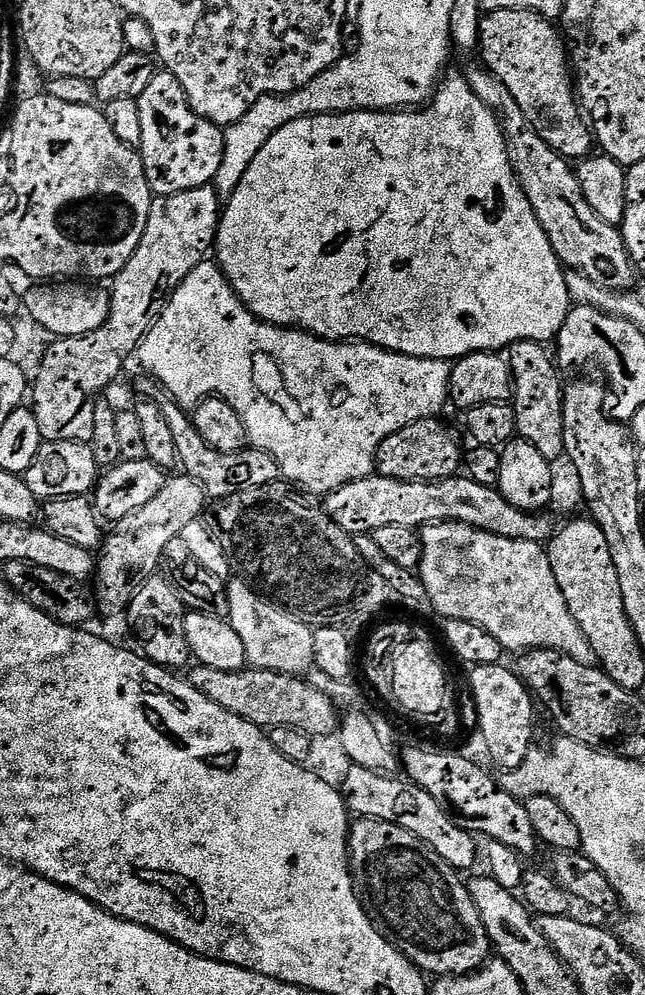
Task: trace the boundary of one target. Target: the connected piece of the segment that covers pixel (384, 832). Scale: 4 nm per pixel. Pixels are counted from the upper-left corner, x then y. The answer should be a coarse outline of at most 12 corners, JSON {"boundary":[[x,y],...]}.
{"boundary":[[353,823],[352,885],[425,974],[489,959],[457,869],[402,826]]}

